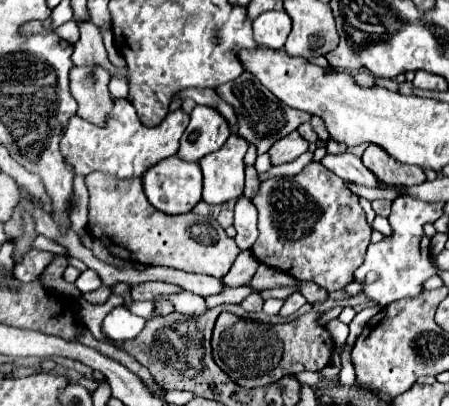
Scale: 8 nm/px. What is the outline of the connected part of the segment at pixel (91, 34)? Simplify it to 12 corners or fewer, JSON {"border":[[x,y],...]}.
{"border":[[94,23],[80,25],[74,65],[102,65],[112,77],[128,79],[128,67],[110,63]]}

